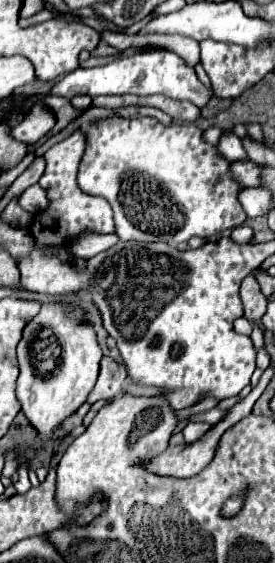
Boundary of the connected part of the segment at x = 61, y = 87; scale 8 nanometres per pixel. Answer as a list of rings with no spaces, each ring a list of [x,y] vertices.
[[[144,49],[140,53],[134,55],[124,55],[120,53],[118,57],[114,57],[114,61],[108,61],[106,65],[100,67],[88,67],[88,69],[76,69],[68,75],[64,75],[64,79],[60,79],[54,89],[54,95],[72,99],[76,95],[90,95],[90,97],[98,97],[98,95],[164,95],[170,99],[186,99],[190,103],[194,103],[196,107],[204,107],[210,99],[212,93],[210,89],[196,77],[194,69],[188,67],[184,63],[184,59],[180,59],[176,53],[168,51],[168,49]]]

